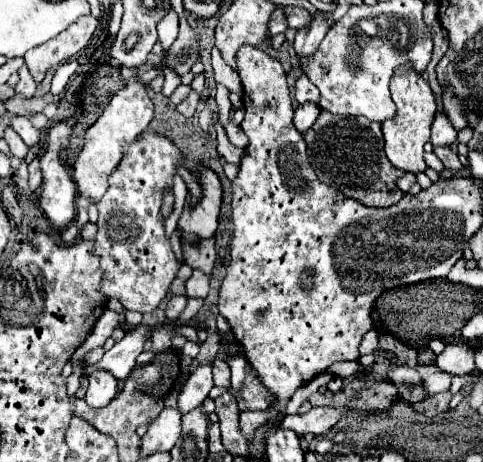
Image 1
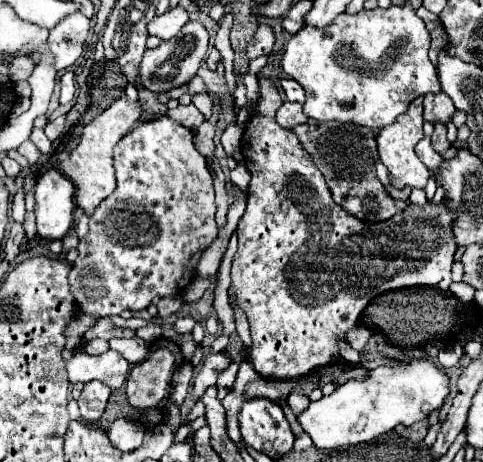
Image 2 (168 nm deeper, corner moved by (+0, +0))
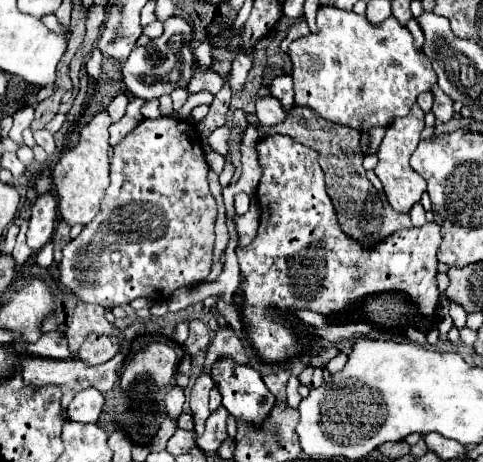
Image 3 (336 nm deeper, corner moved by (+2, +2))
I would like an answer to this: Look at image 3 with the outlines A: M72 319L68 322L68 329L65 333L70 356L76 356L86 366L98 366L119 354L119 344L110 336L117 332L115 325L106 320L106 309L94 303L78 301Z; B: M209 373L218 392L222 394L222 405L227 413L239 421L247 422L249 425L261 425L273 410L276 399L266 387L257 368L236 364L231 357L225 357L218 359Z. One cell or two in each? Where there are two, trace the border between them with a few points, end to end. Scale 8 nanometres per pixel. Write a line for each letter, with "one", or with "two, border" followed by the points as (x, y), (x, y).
A: two, border (109, 336), (98, 331), (92, 331), (79, 346), (77, 354)
B: one

